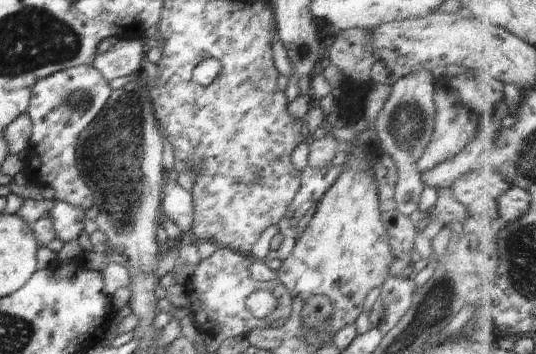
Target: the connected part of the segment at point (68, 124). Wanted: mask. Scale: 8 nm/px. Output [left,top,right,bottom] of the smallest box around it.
[22,65,112,212]

